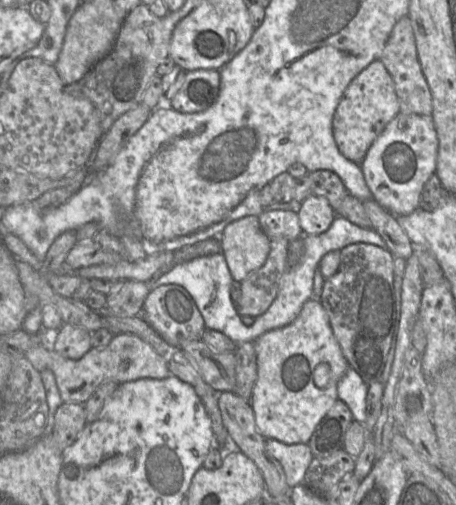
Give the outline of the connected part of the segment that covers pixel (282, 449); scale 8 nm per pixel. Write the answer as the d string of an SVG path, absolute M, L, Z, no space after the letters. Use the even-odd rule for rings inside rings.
M265 439L265 448L280 463L291 489L303 484L305 472L314 457L308 444L287 445L275 439Z

